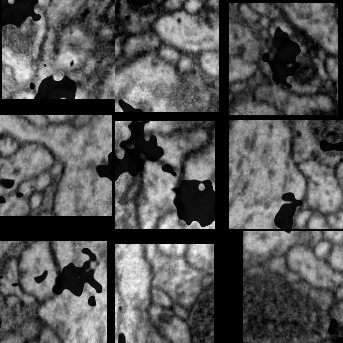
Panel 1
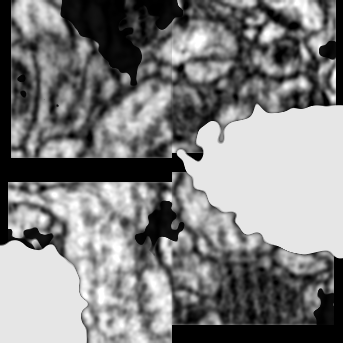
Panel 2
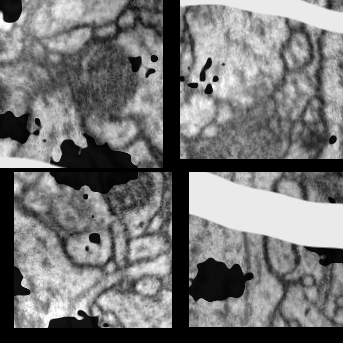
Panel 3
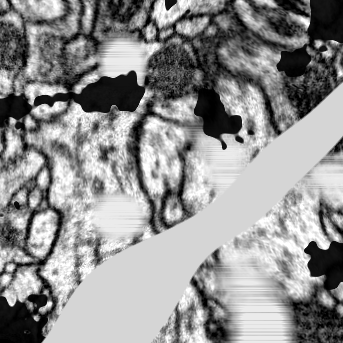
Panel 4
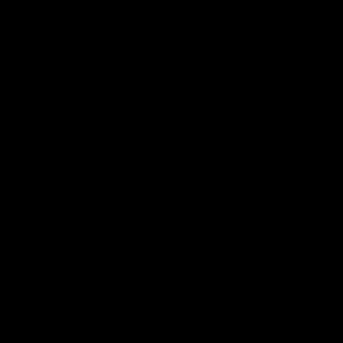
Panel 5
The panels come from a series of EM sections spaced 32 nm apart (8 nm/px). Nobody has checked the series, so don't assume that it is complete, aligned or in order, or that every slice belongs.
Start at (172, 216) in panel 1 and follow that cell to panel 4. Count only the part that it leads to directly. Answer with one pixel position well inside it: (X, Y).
(175, 216)

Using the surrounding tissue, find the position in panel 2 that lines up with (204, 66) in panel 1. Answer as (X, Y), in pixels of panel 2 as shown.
(187, 76)

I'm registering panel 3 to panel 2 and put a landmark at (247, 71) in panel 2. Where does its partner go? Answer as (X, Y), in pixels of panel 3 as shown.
(30, 52)

